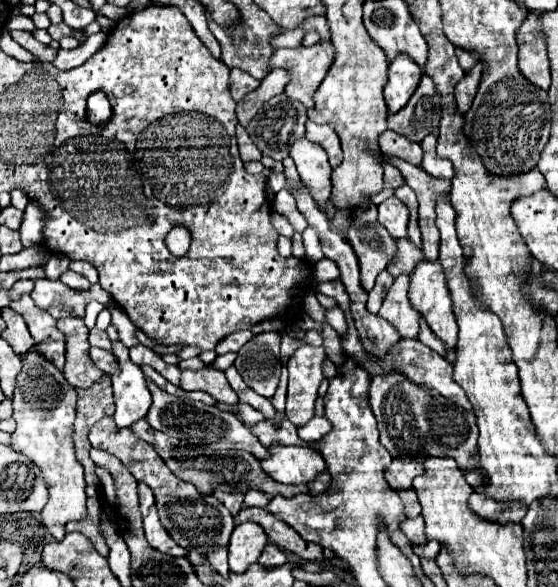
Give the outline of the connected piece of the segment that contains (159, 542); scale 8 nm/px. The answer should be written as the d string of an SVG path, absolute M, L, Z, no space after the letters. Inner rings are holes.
M151 507L149 515L143 519L143 527L145 527L145 537L149 541L151 547L155 547L161 553L167 553L171 557L187 557L187 551L183 547L179 547L171 535L167 533L167 529L161 525L157 509Z

